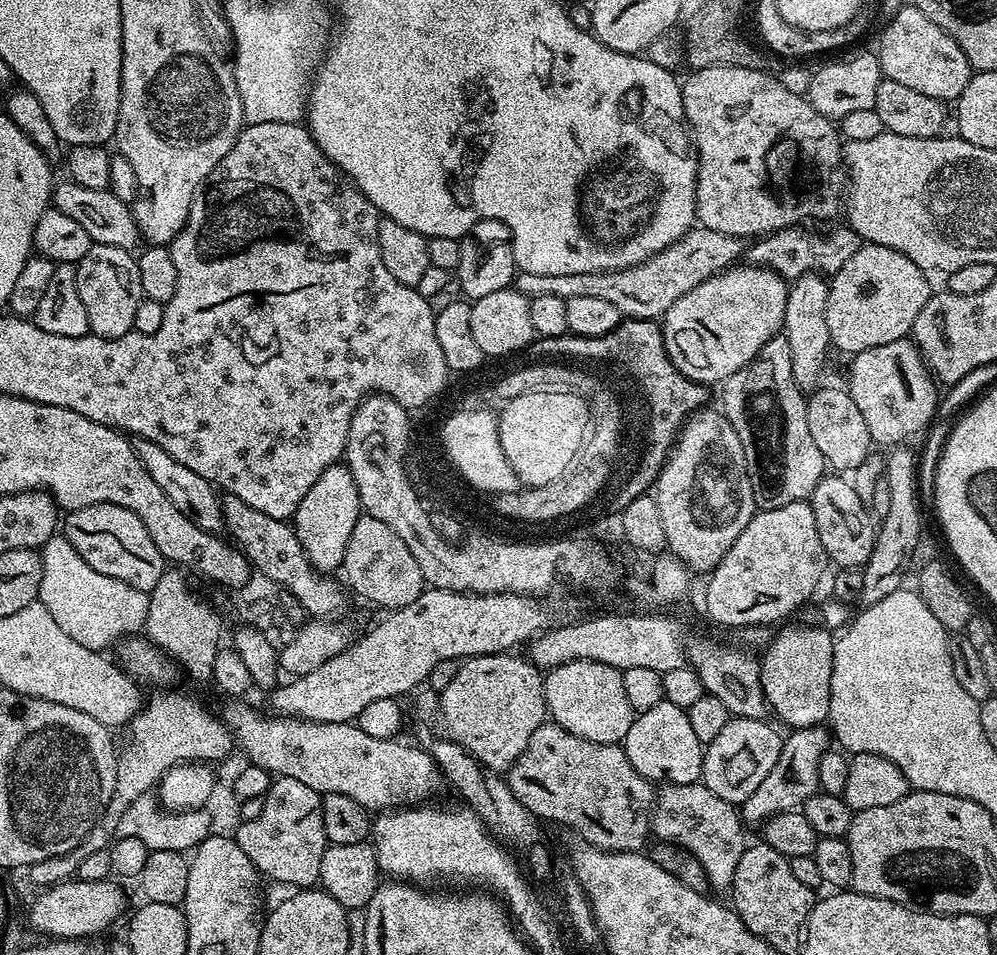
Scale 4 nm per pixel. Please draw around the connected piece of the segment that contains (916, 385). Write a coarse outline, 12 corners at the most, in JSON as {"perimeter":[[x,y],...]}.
{"perimeter":[[911,339],[851,357],[846,391],[873,445],[900,446],[938,412]]}

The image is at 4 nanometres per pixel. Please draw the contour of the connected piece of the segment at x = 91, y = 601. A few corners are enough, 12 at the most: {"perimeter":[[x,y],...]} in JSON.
{"perimeter":[[55,534],[38,600],[99,652],[139,633],[149,593],[98,574]]}

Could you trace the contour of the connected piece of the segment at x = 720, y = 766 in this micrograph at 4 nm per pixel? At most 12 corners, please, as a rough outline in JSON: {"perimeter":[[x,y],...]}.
{"perimeter":[[729,718],[706,745],[702,783],[739,806],[758,790],[782,736]]}

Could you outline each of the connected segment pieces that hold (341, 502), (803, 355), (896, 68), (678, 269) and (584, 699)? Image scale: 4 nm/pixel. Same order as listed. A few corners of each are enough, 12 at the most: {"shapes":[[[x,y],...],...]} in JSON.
{"shapes":[[[347,465],[298,502],[294,527],[317,572],[343,565],[362,515]],[[829,281],[788,284],[782,334],[794,382],[821,387],[832,348],[826,327]],[[914,6],[887,23],[883,79],[955,102],[974,74]],[[693,226],[629,268],[517,271],[529,298],[602,298],[621,317],[656,320],[725,272],[746,244]],[[602,662],[547,669],[551,723],[623,745],[634,713],[622,672]]]}

